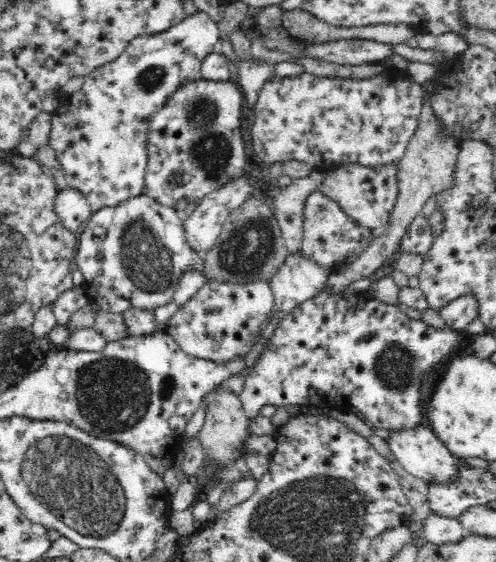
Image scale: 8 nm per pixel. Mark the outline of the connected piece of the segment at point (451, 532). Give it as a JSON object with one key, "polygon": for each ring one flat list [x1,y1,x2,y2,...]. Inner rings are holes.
{"polygon":[[433,513,423,523,423,533,428,543,439,546,461,542,467,536,458,519,442,518]]}

